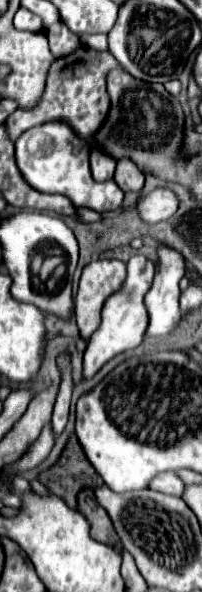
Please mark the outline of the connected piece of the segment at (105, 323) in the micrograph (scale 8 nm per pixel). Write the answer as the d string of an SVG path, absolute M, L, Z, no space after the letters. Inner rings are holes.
M135 255L129 259L127 263L127 279L125 279L125 291L121 291L121 295L115 295L113 299L109 299L109 303L105 303L105 311L103 311L103 321L101 321L101 329L97 329L91 339L87 341L87 349L85 349L85 357L83 357L83 375L81 381L89 381L95 377L95 373L107 363L111 361L115 355L131 351L133 347L139 347L145 335L145 327L147 327L147 311L143 305L143 297L151 287L155 275L155 263L143 255Z

